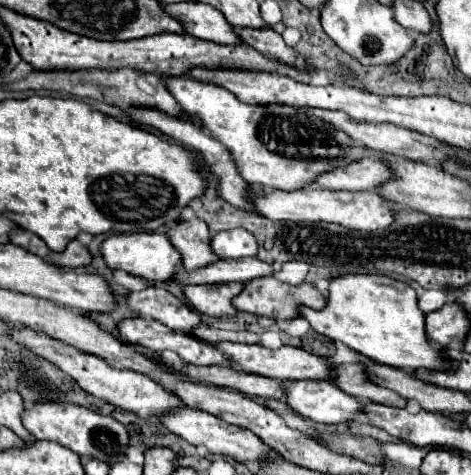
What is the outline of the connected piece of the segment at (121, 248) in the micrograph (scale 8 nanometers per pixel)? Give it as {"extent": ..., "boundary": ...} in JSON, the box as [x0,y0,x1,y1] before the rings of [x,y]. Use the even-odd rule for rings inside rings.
{"extent":[102,233,182,281],"boundary":[[[134,233],[134,235],[110,235],[102,243],[102,255],[110,269],[122,269],[130,275],[146,281],[170,281],[182,267],[180,253],[170,243],[166,233]]]}

